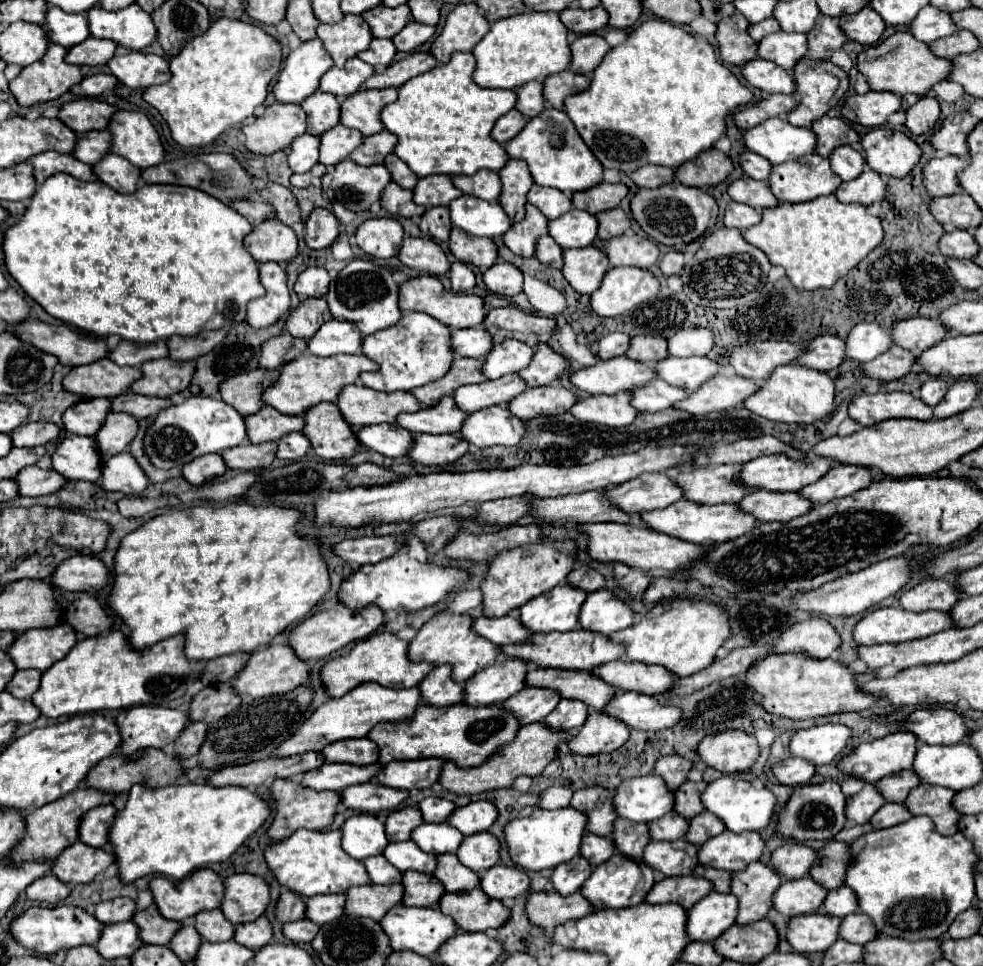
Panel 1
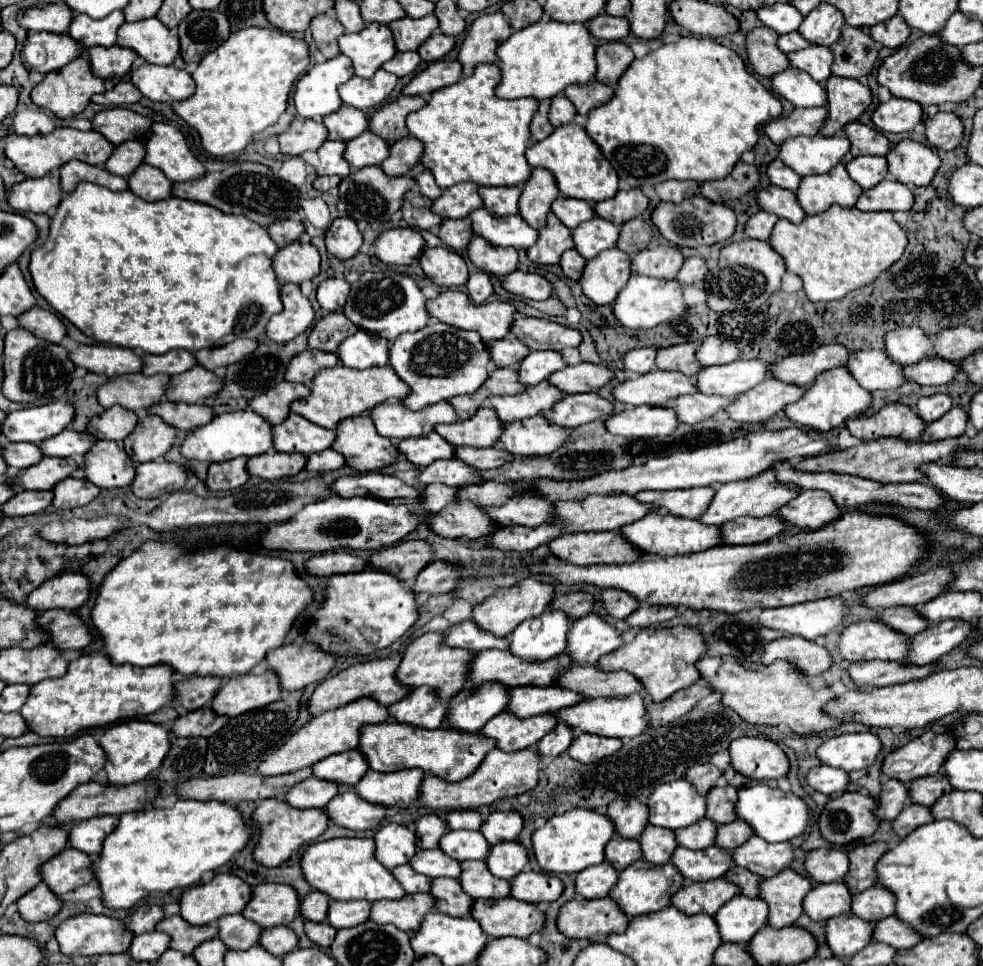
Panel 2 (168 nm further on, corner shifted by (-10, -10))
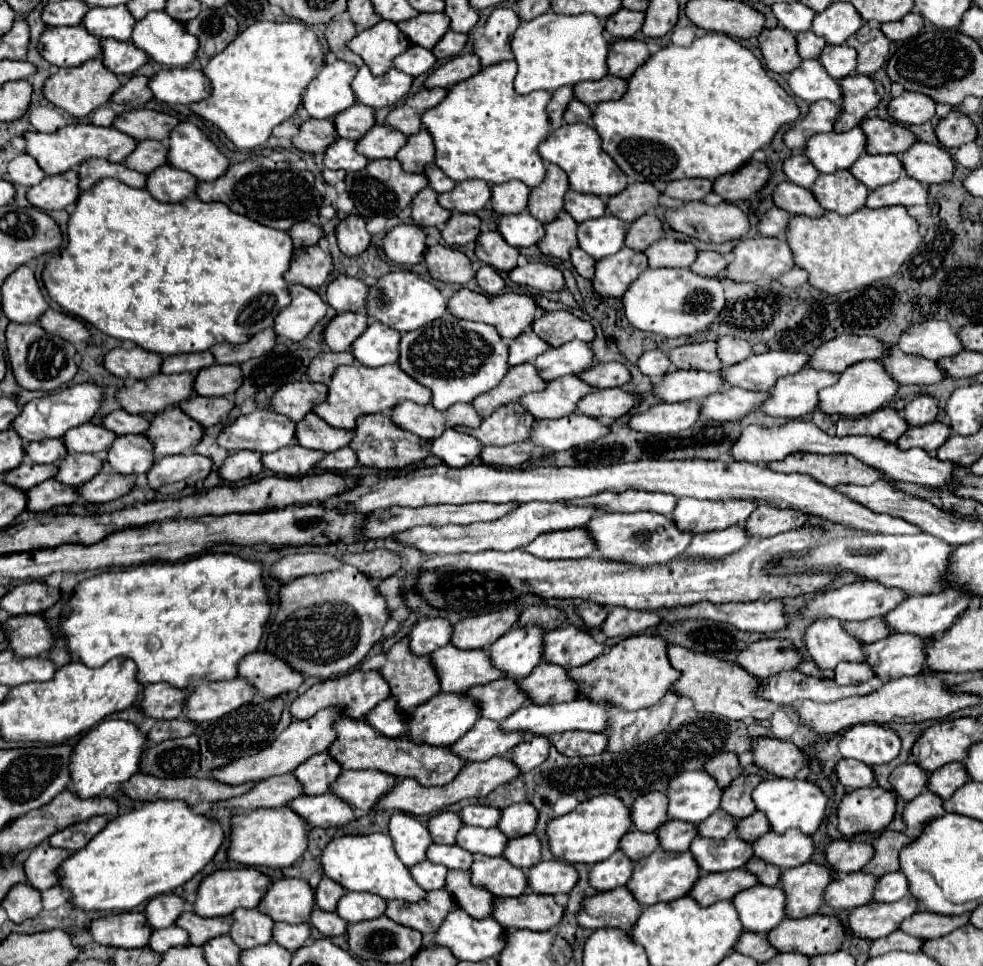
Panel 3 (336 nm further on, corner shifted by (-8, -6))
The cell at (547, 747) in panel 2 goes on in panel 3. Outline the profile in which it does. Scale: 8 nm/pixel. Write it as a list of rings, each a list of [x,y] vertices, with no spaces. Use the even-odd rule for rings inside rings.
[[[532,736],[530,740],[520,742],[518,748],[512,750],[510,760],[518,764],[520,772],[528,772],[538,764],[542,764],[542,760],[546,760],[548,746],[550,746],[550,740],[546,736]]]

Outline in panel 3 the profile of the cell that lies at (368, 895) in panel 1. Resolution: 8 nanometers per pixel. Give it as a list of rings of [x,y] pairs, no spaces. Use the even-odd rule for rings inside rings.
[[[446,890],[428,892],[422,904],[406,904],[402,900],[388,900],[386,916],[398,924],[414,928],[422,934],[434,934],[444,922],[446,914],[456,908],[456,902]]]

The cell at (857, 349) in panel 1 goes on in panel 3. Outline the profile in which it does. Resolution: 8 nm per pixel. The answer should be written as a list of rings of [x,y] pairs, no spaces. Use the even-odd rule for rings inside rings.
[[[928,320],[908,328],[898,342],[898,348],[906,354],[926,356],[928,360],[940,360],[956,356],[964,350],[958,334],[944,320]]]

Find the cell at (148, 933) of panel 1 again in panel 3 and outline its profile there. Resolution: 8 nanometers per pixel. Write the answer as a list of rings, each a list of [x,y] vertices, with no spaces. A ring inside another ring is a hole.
[[[184,912],[178,918],[178,926],[188,930],[190,944],[194,944],[194,946],[202,946],[202,944],[206,944],[208,940],[212,940],[216,936],[228,934],[232,922],[234,922],[232,916],[226,916],[226,918],[202,918],[202,916],[194,914],[194,912]]]

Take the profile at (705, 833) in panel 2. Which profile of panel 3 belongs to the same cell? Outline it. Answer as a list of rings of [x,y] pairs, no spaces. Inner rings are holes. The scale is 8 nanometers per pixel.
[[[724,810],[714,812],[714,816],[706,818],[702,824],[698,824],[700,836],[706,836],[706,838],[726,838],[734,830],[736,830],[736,820]]]

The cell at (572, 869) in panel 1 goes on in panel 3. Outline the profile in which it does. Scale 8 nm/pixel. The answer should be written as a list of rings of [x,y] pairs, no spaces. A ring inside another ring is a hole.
[[[618,850],[614,852],[614,856],[606,858],[604,862],[594,864],[590,872],[590,884],[594,884],[598,892],[626,886],[628,880],[632,878],[632,870],[634,870],[634,862],[622,850]]]

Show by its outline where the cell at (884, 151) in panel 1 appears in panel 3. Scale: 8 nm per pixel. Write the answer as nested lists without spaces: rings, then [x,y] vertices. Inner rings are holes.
[[[918,142],[910,148],[910,152],[904,152],[902,162],[908,174],[920,174],[914,178],[922,184],[942,184],[952,180],[954,174],[954,160],[950,152],[926,142]]]

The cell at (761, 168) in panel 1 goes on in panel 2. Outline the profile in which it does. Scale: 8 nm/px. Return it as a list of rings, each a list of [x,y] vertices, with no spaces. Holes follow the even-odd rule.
[[[772,160],[766,168],[766,174],[770,178],[770,184],[784,184],[778,188],[786,188],[786,190],[796,190],[796,184],[800,184],[800,176],[796,172],[792,172],[792,168],[784,166],[780,160]]]

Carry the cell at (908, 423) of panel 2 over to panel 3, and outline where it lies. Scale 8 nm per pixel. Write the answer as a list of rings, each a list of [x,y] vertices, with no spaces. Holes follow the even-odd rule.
[[[882,408],[874,414],[860,416],[860,418],[840,418],[836,422],[836,436],[872,436],[882,438],[886,442],[896,442],[898,436],[902,436],[908,430],[908,424],[904,418],[898,416],[894,408]]]

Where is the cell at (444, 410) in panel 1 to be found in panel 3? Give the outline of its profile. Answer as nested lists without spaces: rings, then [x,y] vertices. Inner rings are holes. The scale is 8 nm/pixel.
[[[514,402],[514,404],[506,404],[506,406],[498,408],[498,412],[494,412],[494,416],[484,418],[482,426],[476,428],[476,430],[472,430],[472,428],[456,428],[456,430],[462,430],[466,434],[478,436],[478,440],[480,440],[483,446],[506,446],[512,444],[512,442],[526,442],[526,440],[530,440],[532,422],[534,422],[534,416],[530,412],[526,412],[522,404]]]

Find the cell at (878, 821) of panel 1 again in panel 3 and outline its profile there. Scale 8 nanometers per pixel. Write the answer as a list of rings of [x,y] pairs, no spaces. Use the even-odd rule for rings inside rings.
[[[926,790],[920,796],[916,796],[912,802],[908,802],[908,806],[904,808],[904,814],[902,814],[904,822],[910,828],[922,830],[928,822],[932,822],[932,820],[946,814],[942,804],[944,804],[944,800],[938,794]]]

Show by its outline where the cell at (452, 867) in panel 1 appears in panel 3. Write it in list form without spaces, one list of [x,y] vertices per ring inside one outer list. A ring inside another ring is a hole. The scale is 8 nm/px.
[[[474,854],[472,880],[484,886],[496,896],[522,896],[528,892],[528,878],[522,868],[512,866],[506,858],[488,858],[484,854]]]

